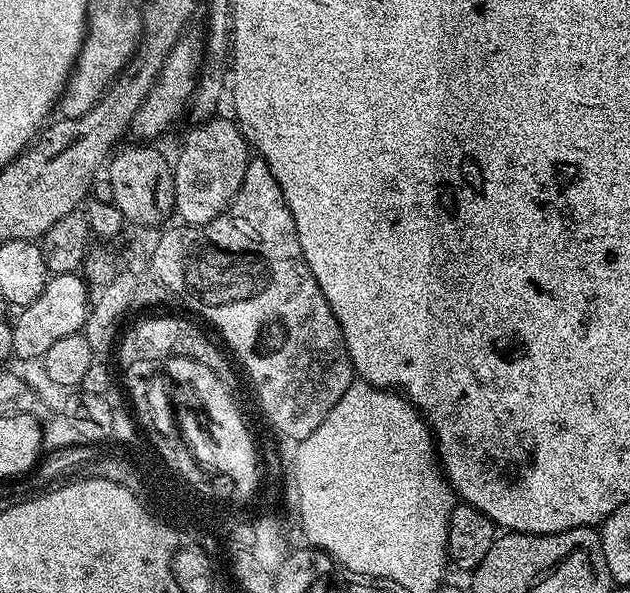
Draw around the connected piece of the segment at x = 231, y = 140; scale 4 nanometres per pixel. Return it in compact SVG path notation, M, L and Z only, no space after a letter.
M211 117L193 128L185 137L173 163L174 212L184 224L210 223L229 206L242 185L251 151L237 124L230 118Z

